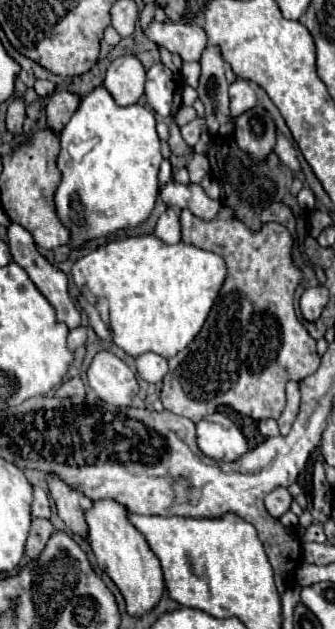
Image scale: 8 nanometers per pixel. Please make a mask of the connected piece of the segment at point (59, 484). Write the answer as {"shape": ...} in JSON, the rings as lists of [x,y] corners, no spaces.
{"shape":[[[48,474],[48,490],[50,496],[56,504],[58,516],[64,520],[64,524],[80,536],[88,536],[88,526],[84,520],[84,512],[92,506],[92,500],[86,498],[82,492],[78,492],[76,488],[72,488],[70,484],[66,484],[58,474]]]}

